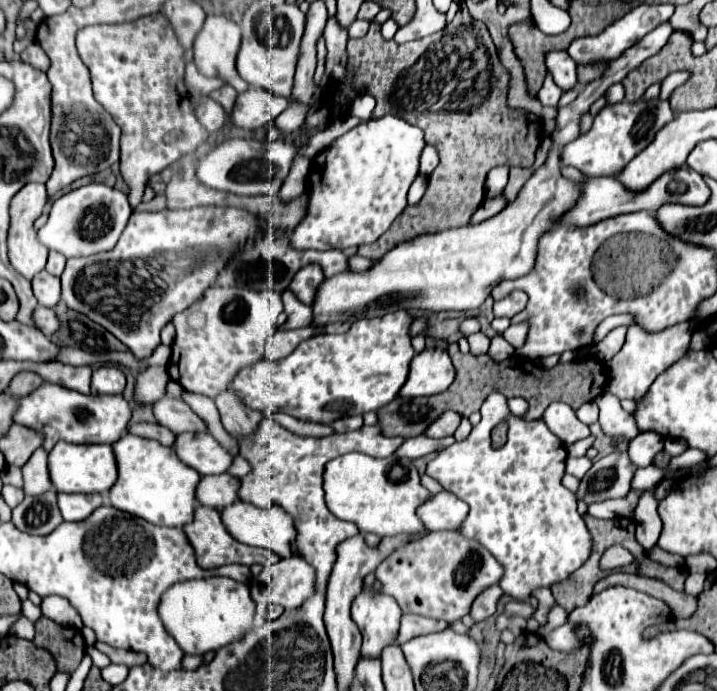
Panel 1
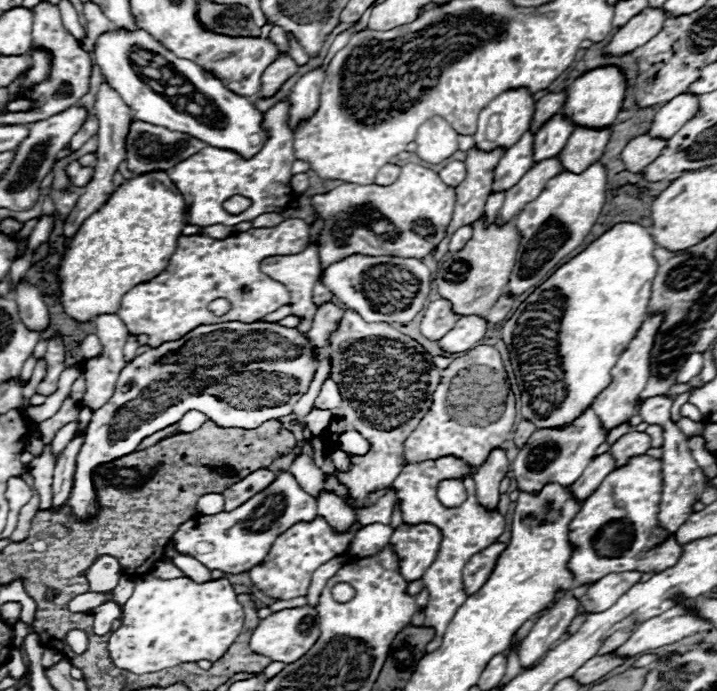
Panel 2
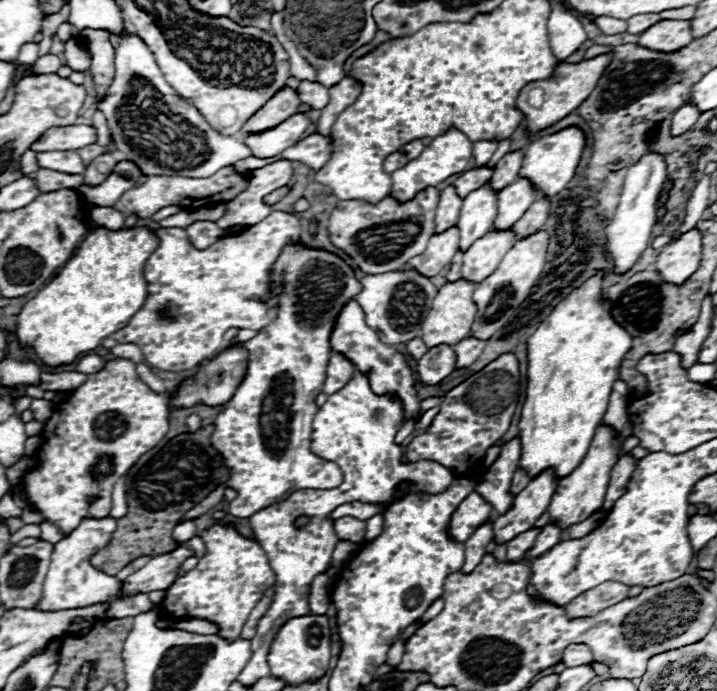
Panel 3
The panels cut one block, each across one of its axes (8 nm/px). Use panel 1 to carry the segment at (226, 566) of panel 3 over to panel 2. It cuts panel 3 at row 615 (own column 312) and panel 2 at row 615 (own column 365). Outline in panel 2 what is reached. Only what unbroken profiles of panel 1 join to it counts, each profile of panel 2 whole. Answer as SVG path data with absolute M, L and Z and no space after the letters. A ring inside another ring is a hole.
M144 574L136 578L134 592L122 612L122 626L112 632L108 642L114 666L134 674L148 674L182 662L220 660L242 630L244 608L236 596L228 578L202 584L186 576L160 580Z

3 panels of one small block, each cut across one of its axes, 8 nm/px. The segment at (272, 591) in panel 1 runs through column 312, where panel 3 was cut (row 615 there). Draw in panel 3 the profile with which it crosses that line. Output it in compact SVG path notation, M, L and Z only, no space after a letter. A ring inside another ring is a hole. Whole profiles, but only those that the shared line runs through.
M602 582L602 586L596 586L586 594L580 594L572 602L568 602L564 610L570 618L584 618L594 616L604 608L618 604L624 598L628 598L628 586L620 582Z

